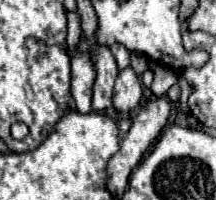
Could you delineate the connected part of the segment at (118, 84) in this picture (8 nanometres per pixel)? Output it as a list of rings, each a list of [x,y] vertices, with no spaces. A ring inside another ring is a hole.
[[[131,67],[121,69],[117,79],[115,79],[113,107],[121,113],[131,113],[139,107],[139,101],[141,101],[141,79],[139,79],[139,75]]]

